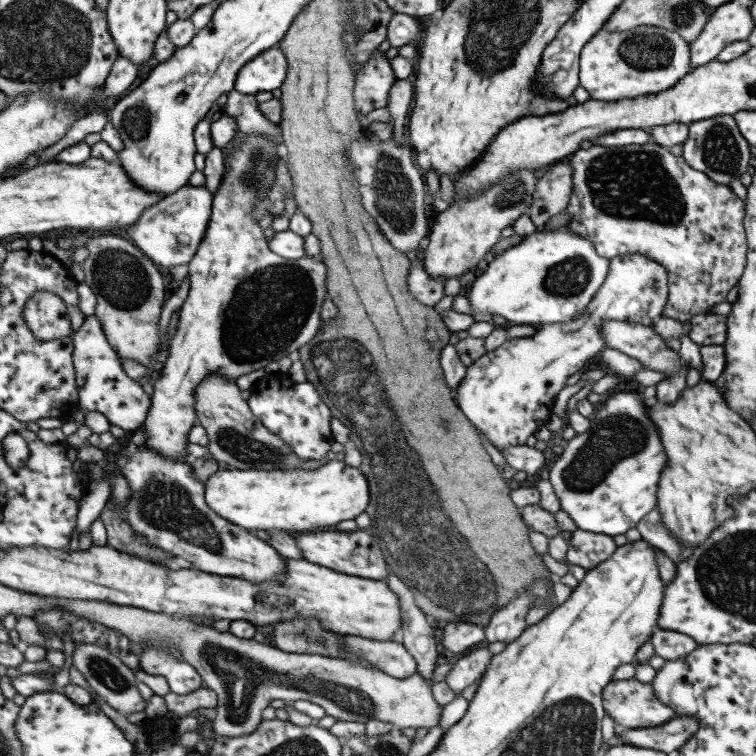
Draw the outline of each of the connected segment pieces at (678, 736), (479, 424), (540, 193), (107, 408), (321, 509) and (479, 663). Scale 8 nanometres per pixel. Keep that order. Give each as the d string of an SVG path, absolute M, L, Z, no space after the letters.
M677 716L662 726L650 726L650 728L628 729L619 734L626 745L636 745L640 748L652 748L660 752L674 752L680 750L690 738L699 732L700 721L696 716Z
M622 254L612 258L609 265L605 281L584 314L570 322L538 324L536 333L532 336L507 338L498 348L484 353L484 356L467 366L464 379L452 392L458 408L501 453L510 446L526 445L526 440L532 434L542 426L546 427L548 418L552 416L554 399L562 388L566 388L568 378L578 370L589 367L606 348L602 338L602 327L606 321L628 321L629 324L638 323L650 327L664 311L664 305L668 301L668 276L664 267L642 254Z
M565 159L540 173L527 211L536 227L544 227L554 214L568 206L572 193L572 169L569 159Z
M96 315L87 316L82 326L73 334L72 362L76 371L76 385L80 408L102 412L109 424L122 427L128 434L140 428L152 403L149 389L126 375L122 358L110 346L102 323Z
M338 460L328 461L314 471L220 469L204 485L204 501L217 516L248 533L280 530L293 535L356 519L368 507L369 487L359 468Z
M478 647L468 652L452 664L452 669L446 675L445 681L456 694L460 694L464 688L481 680L493 656L488 647Z

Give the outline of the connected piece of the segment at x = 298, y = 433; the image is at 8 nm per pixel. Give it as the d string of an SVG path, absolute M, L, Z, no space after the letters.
M276 375L265 389L254 387L247 394L247 403L257 419L274 435L280 435L292 451L303 460L324 460L332 444L331 410L322 402L314 385L308 381L294 382L288 375Z

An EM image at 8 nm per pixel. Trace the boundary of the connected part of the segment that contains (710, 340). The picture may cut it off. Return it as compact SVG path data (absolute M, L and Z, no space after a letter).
M708 312L706 314L692 316L689 322L690 331L688 331L687 335L698 346L708 346L710 344L723 345L724 341L726 341L728 324L726 315Z

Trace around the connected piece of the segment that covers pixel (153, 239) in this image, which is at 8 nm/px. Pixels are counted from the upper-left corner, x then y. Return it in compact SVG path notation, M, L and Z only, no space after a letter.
M182 186L178 192L162 197L154 205L146 207L136 222L126 227L123 235L142 250L154 265L171 268L188 264L208 230L212 198L206 186Z

